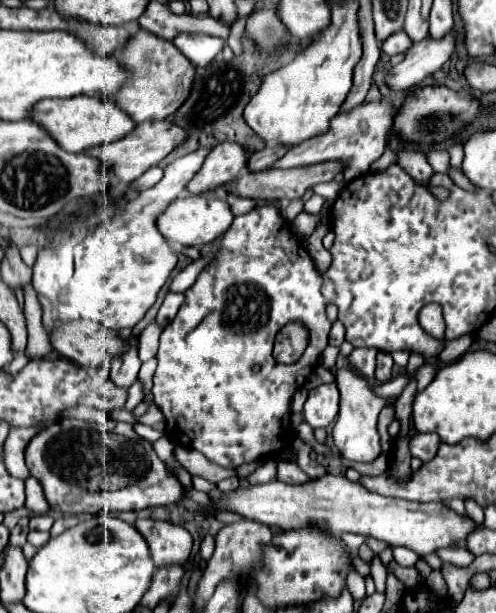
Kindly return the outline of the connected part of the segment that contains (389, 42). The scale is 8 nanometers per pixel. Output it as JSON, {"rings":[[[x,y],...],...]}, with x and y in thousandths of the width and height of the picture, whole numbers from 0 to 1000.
{"rings":[[[804,52],[804,55],[784,59],[784,62],[772,69],[768,78],[772,78],[776,88],[792,91],[792,88],[813,88],[813,85],[821,85],[829,75],[833,75],[829,62],[825,62],[817,52]]]}

